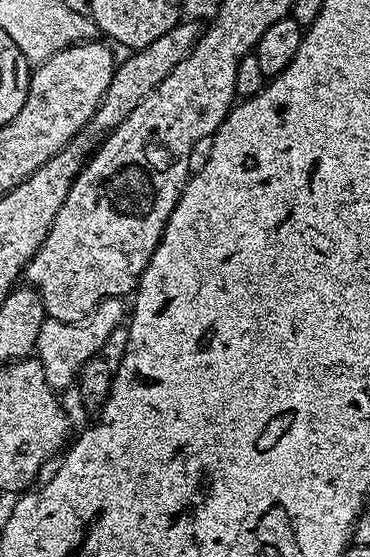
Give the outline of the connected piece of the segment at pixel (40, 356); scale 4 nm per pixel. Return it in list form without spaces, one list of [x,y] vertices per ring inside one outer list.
[[[111,296],[102,302],[84,320],[74,322],[62,322],[45,318],[42,322],[42,330],[38,330],[38,342],[34,349],[35,359],[39,360],[42,370],[46,374],[46,382],[57,394],[64,394],[68,387],[77,383],[80,371],[90,358],[94,358],[100,351],[100,347],[116,332],[116,327],[123,325],[126,320],[126,304],[118,296]]]

